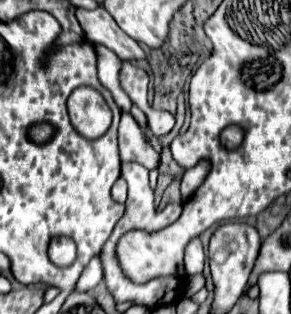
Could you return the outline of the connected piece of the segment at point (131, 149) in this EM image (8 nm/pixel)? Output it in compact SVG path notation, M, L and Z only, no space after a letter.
M122 113L118 143L120 143L120 159L122 162L138 162L148 169L160 165L160 153L142 139L140 125L134 121L130 113Z

